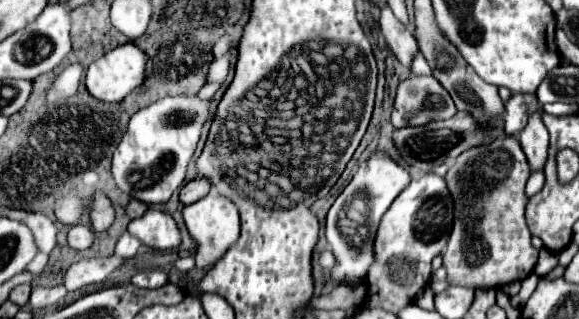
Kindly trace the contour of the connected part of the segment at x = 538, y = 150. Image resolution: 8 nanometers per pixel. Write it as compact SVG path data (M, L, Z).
M537 110L529 116L527 128L519 134L519 142L531 164L531 170L543 168L547 160L547 140L549 140L549 132L543 124L543 110Z

